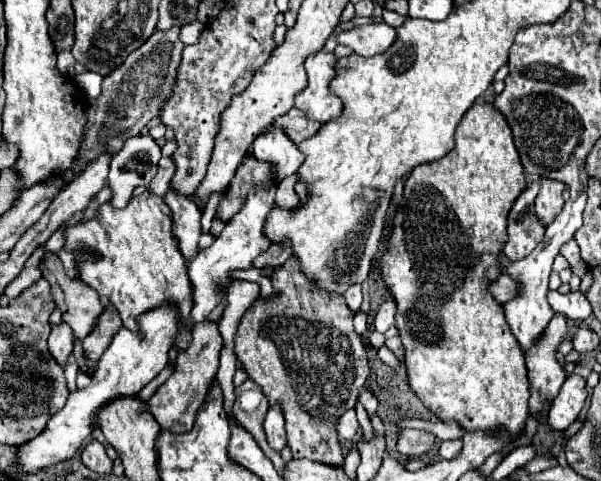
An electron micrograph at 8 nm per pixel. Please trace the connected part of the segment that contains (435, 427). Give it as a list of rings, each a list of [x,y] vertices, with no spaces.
[[[435,420],[429,424],[429,430],[439,438],[439,440],[453,440],[453,438],[463,438],[463,430],[457,424],[445,424],[441,420]]]

